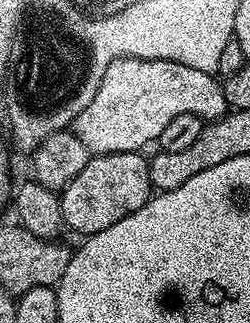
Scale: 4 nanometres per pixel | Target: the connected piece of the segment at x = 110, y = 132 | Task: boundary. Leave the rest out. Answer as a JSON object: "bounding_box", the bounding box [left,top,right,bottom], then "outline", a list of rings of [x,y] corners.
{"bounding_box":[72,58,226,155],"outline":[[[116,58],[97,85],[95,100],[79,112],[73,121],[72,131],[87,147],[90,155],[114,154],[115,152],[141,152],[145,145],[156,143],[158,136],[175,120],[175,116],[197,114],[202,120],[216,120],[226,113],[222,83],[210,71],[191,68],[171,60],[147,60],[146,58]]]}

